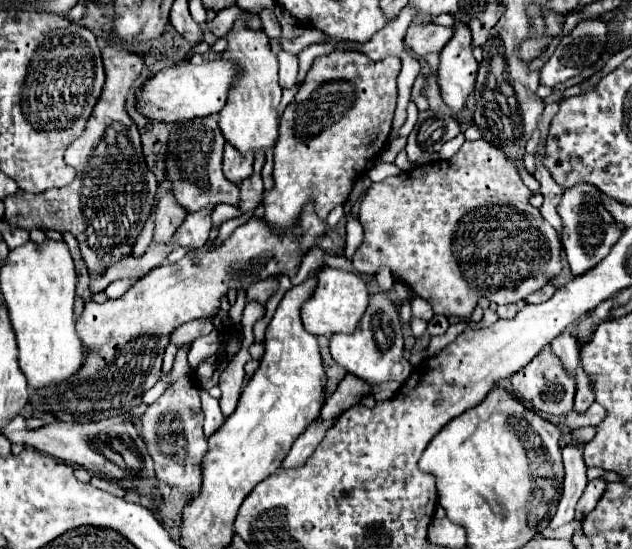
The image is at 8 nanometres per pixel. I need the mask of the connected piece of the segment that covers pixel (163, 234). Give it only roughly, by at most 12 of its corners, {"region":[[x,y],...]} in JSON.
{"region":[[163,195],[155,209],[153,243],[169,243],[185,211]]}

